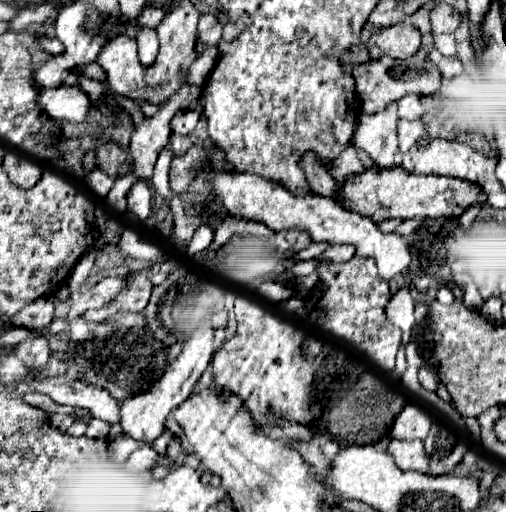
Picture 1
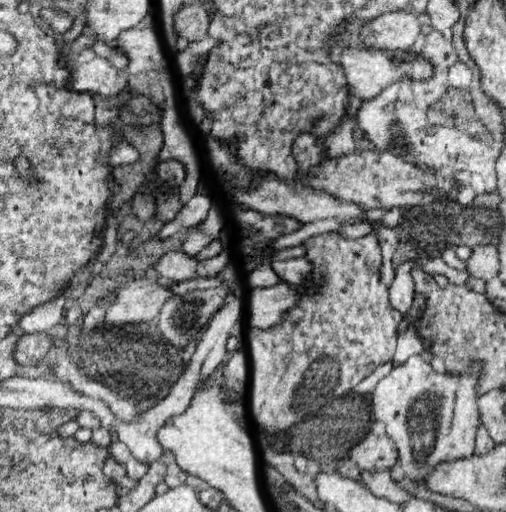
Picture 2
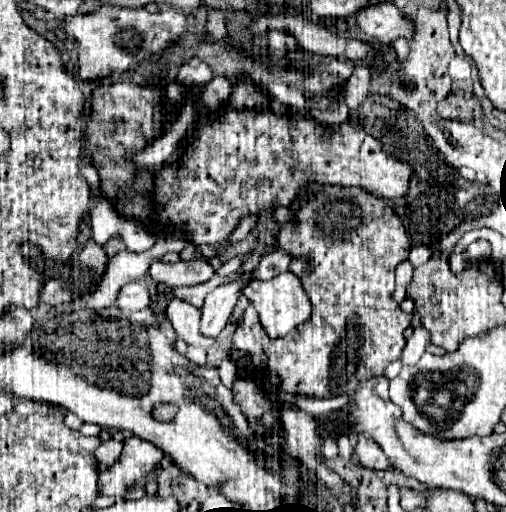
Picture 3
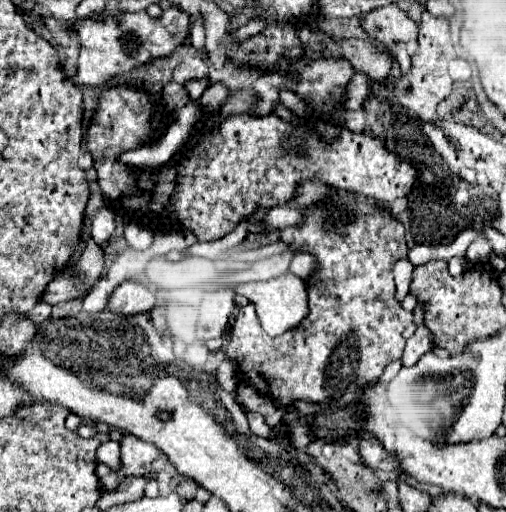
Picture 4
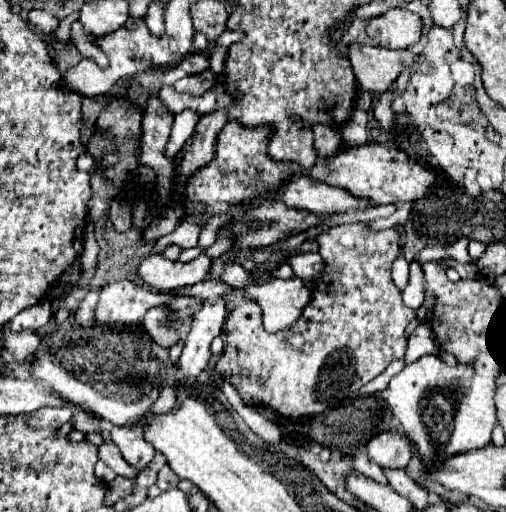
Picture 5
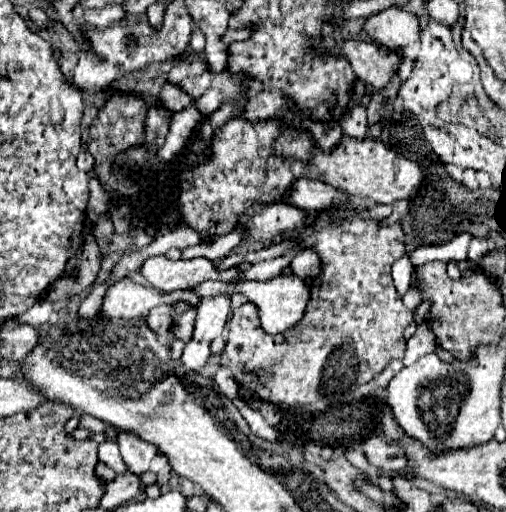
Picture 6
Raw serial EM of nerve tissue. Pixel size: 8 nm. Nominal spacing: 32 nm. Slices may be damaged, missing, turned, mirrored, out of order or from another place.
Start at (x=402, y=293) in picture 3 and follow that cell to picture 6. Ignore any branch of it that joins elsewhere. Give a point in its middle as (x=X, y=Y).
(x=402, y=270)

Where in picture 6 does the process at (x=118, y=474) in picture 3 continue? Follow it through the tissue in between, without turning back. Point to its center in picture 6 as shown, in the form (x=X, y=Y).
(x=137, y=454)

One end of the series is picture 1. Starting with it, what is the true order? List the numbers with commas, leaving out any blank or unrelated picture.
1, 2, 5, 6, 4, 3

